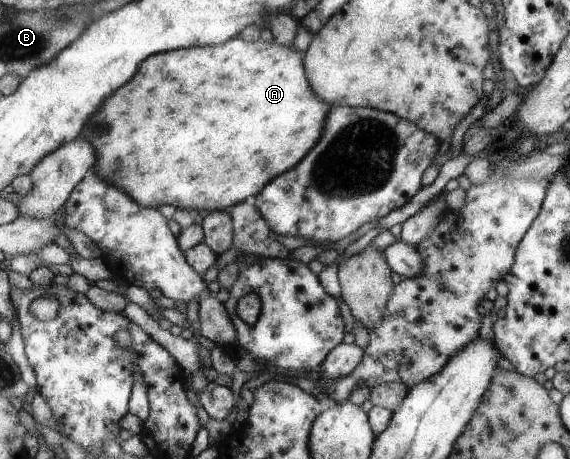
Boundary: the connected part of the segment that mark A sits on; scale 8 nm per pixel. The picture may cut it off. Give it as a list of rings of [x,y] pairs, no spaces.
[[[239,36],[235,37],[235,40],[229,40],[223,46],[197,46],[151,55],[148,59],[143,60],[143,64],[139,66],[139,72],[133,76],[133,80],[129,80],[123,88],[115,90],[103,102],[99,112],[95,112],[91,116],[91,120],[87,120],[87,124],[80,132],[80,136],[89,140],[97,152],[97,166],[94,166],[94,170],[97,170],[99,176],[103,180],[107,180],[110,185],[117,186],[117,188],[121,186],[121,190],[141,206],[154,209],[171,204],[176,209],[187,209],[194,213],[208,210],[210,213],[230,210],[236,204],[242,203],[250,197],[256,197],[273,178],[277,178],[285,170],[293,168],[307,156],[307,153],[321,138],[324,122],[328,112],[333,108],[315,94],[304,67],[304,58],[301,59],[297,52],[293,47],[280,45],[275,39],[271,43],[262,39],[245,42],[245,39]]]

